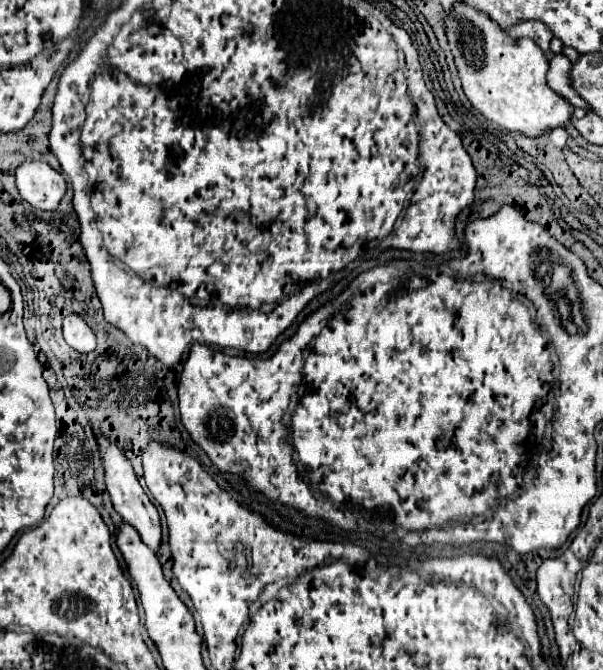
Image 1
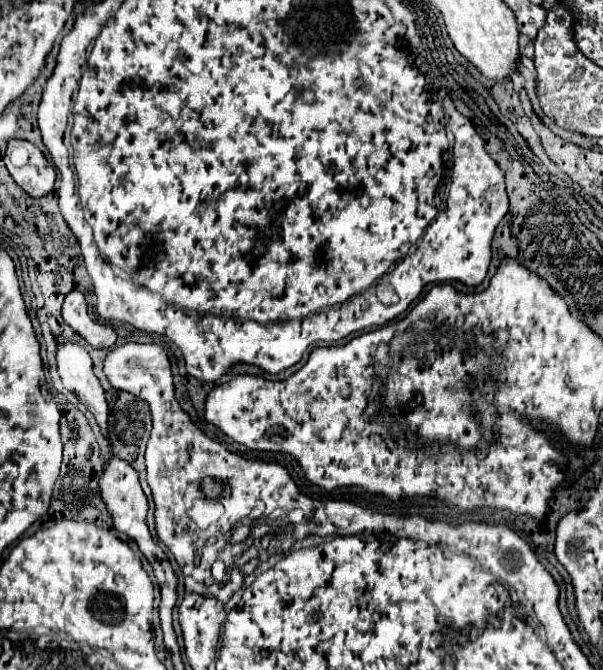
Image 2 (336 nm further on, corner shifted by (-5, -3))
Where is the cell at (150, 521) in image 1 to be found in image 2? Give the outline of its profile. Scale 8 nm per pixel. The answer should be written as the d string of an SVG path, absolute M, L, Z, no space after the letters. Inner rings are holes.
M60 344L56 352L58 372L64 386L94 414L104 438L108 438L108 404L104 388L92 372L92 360L80 344Z

